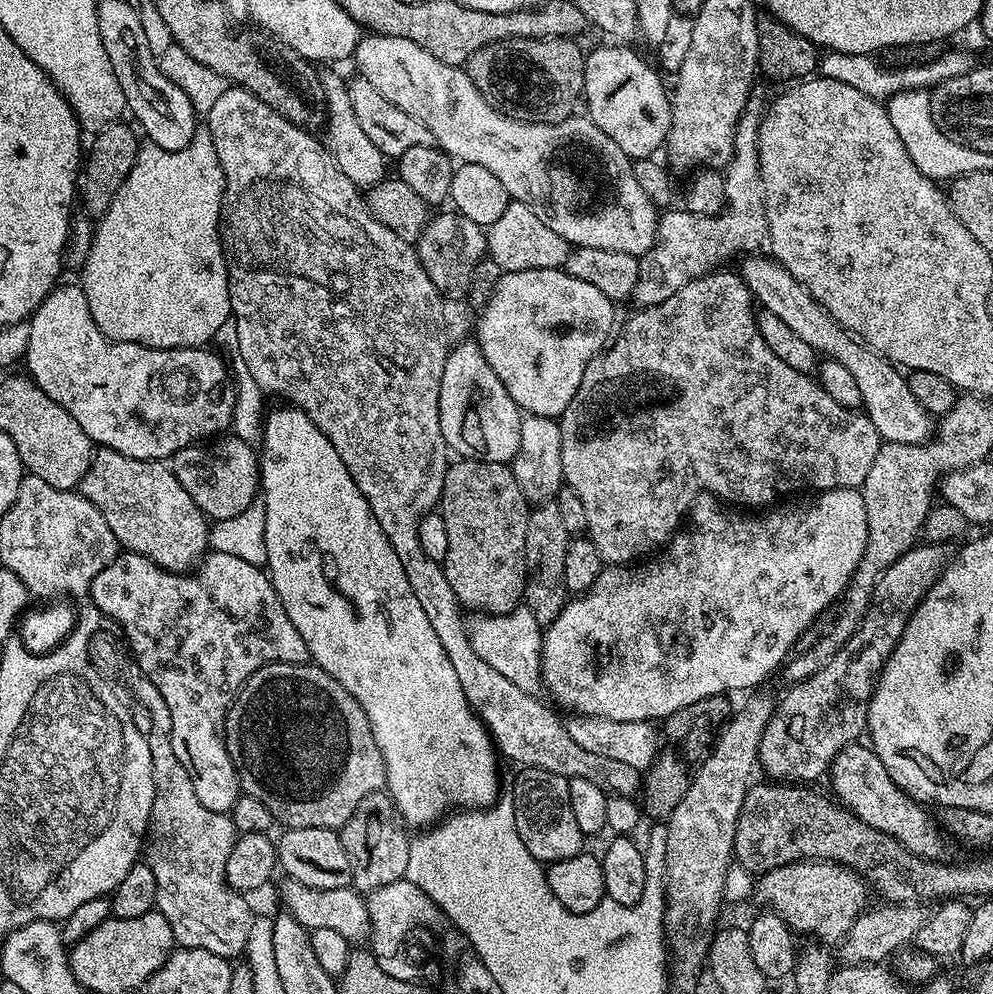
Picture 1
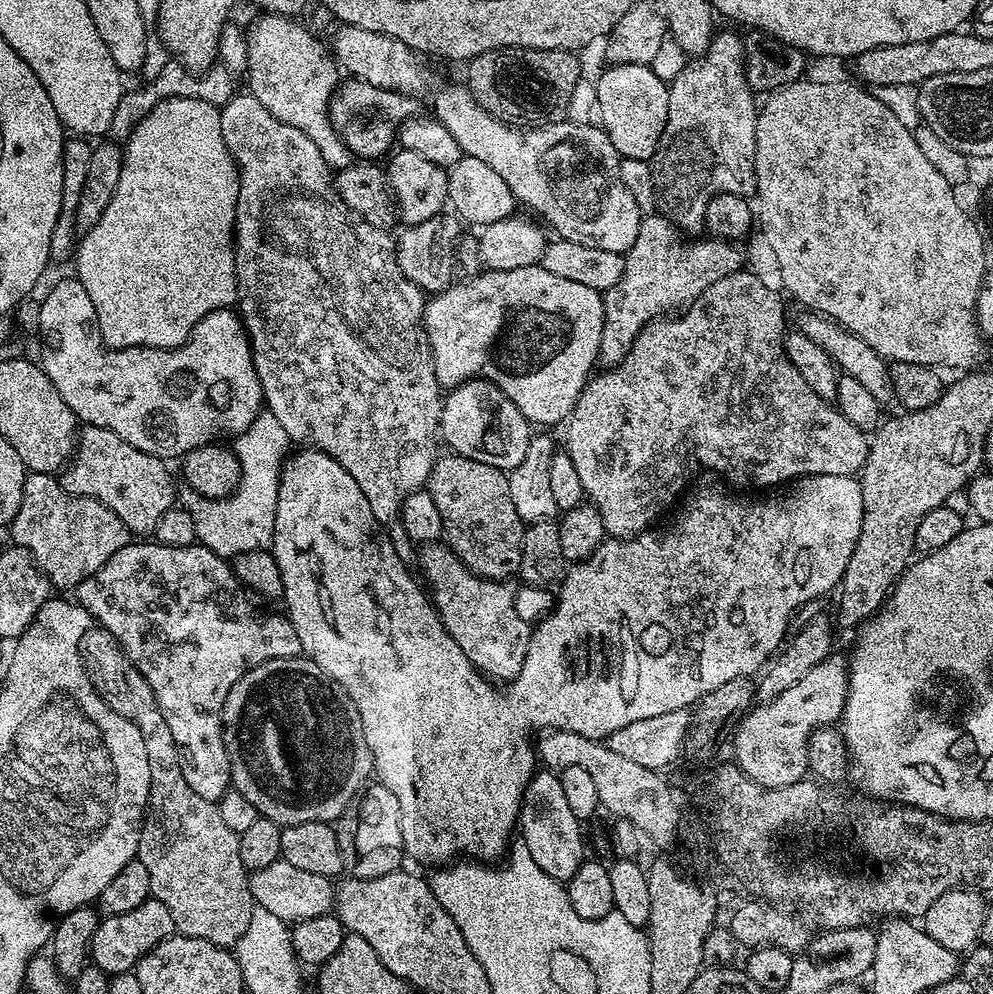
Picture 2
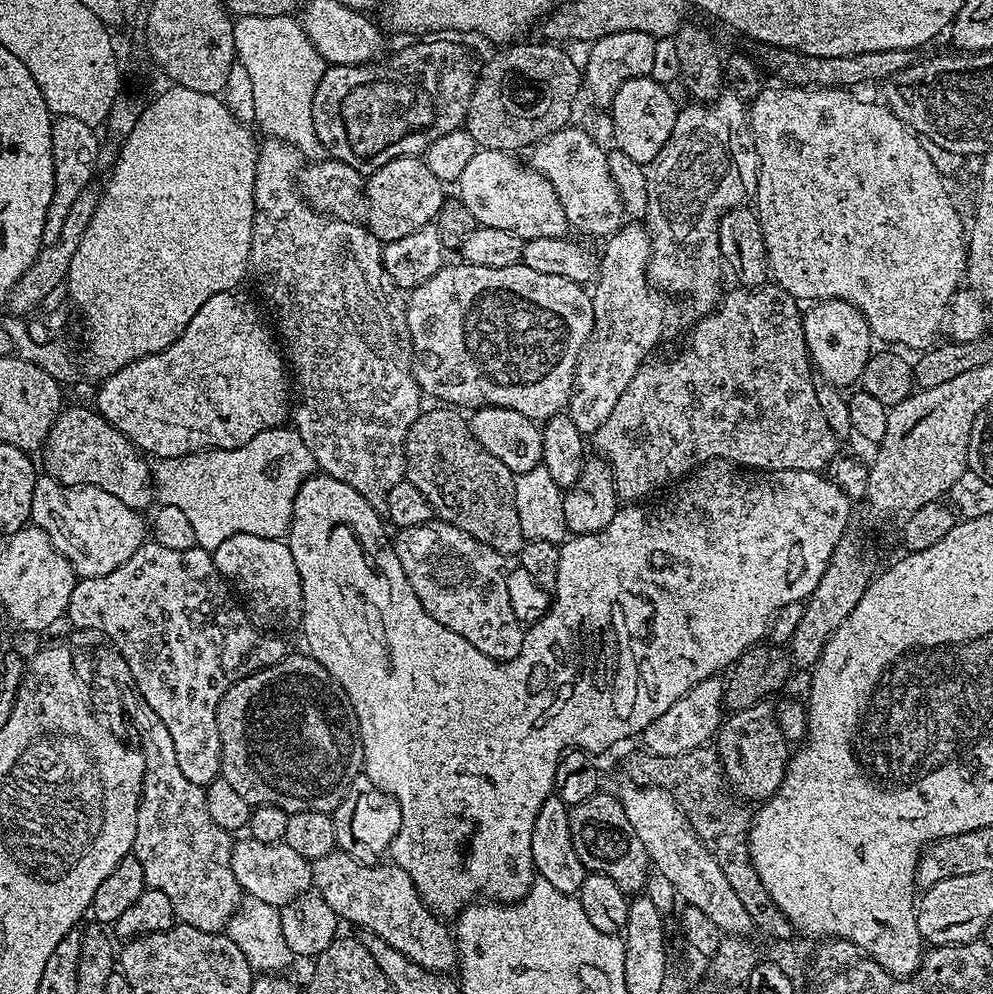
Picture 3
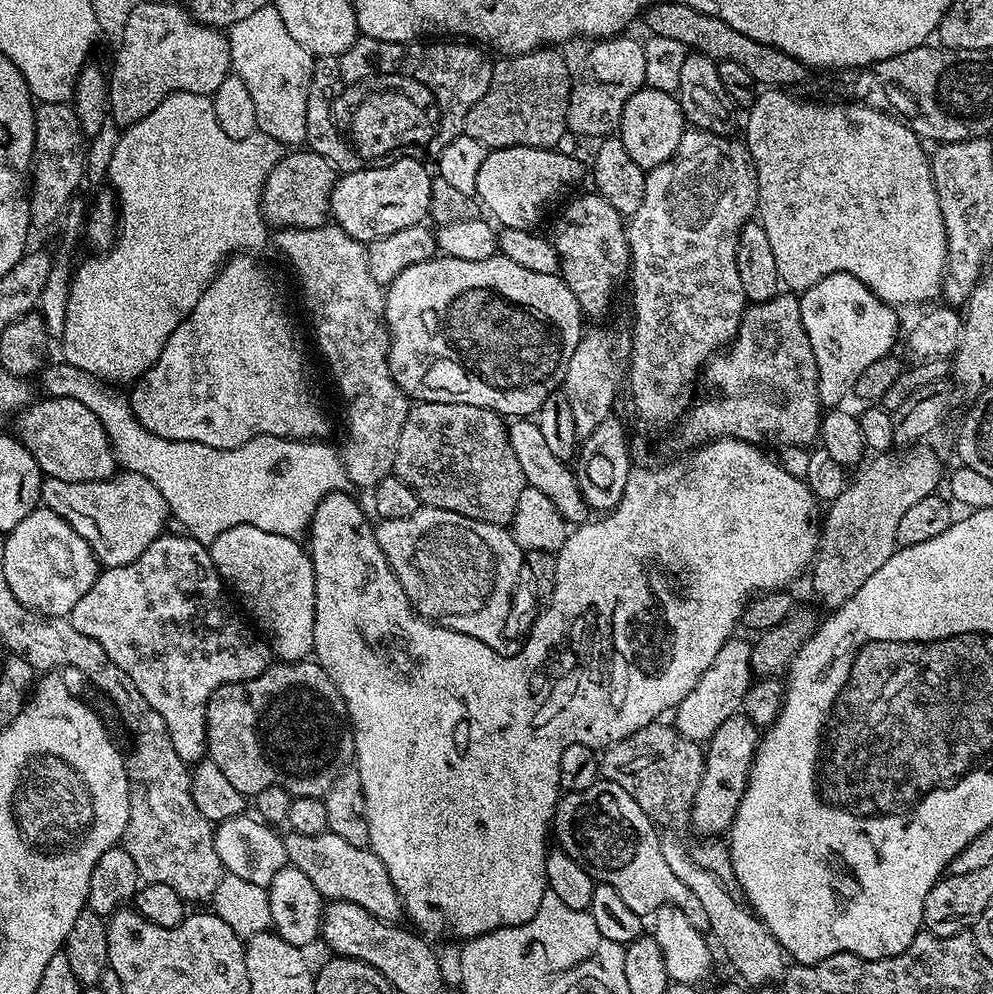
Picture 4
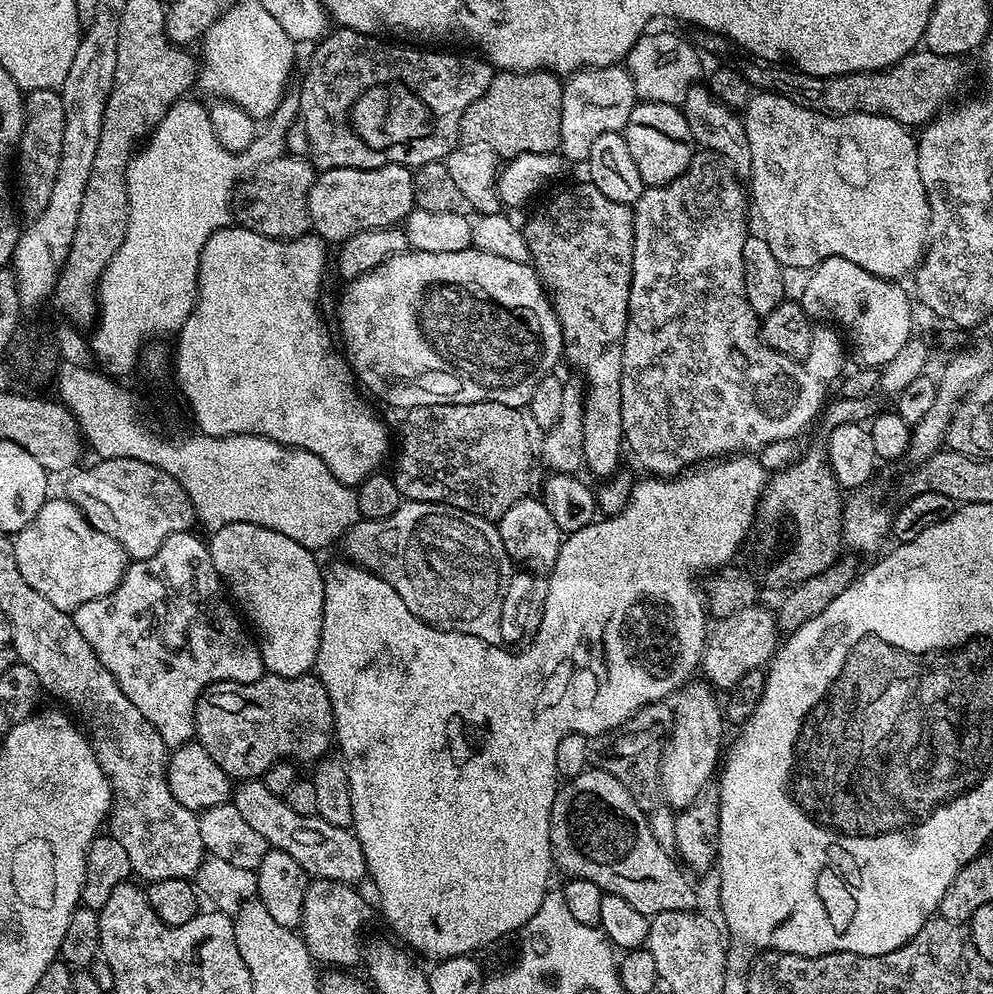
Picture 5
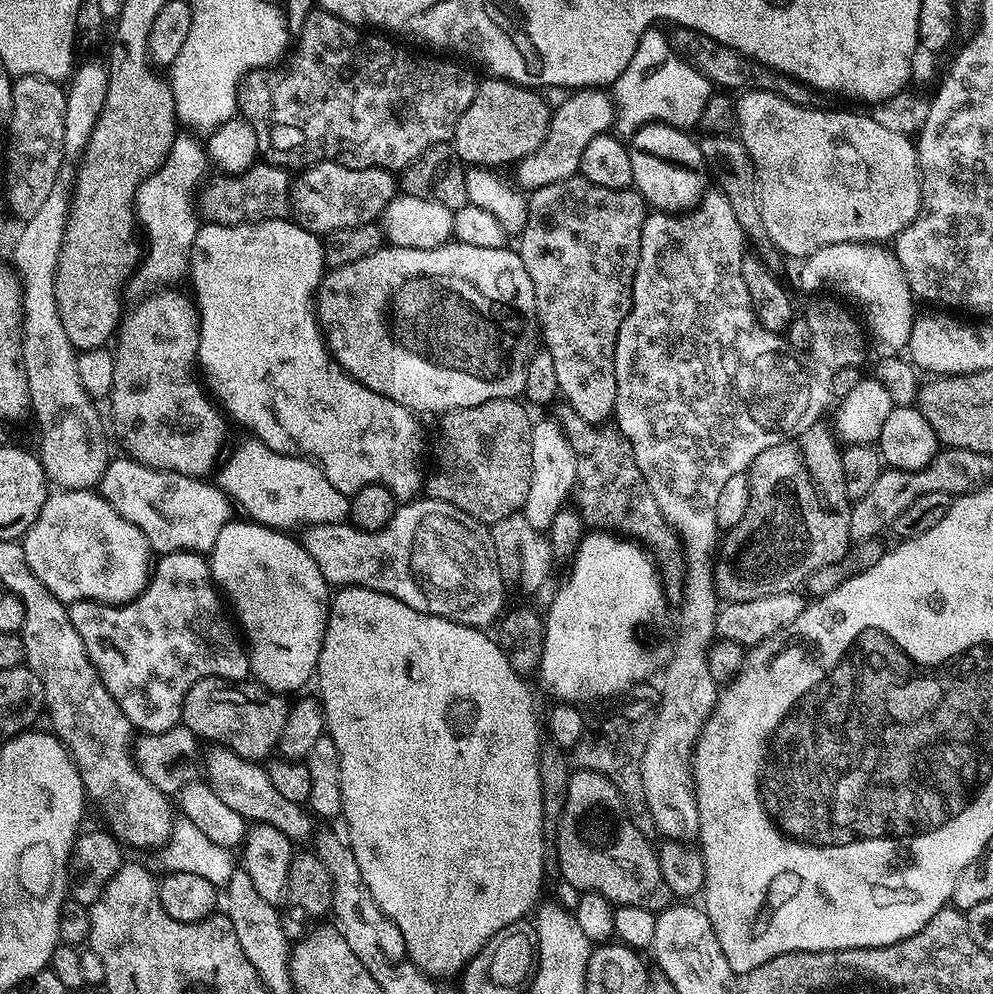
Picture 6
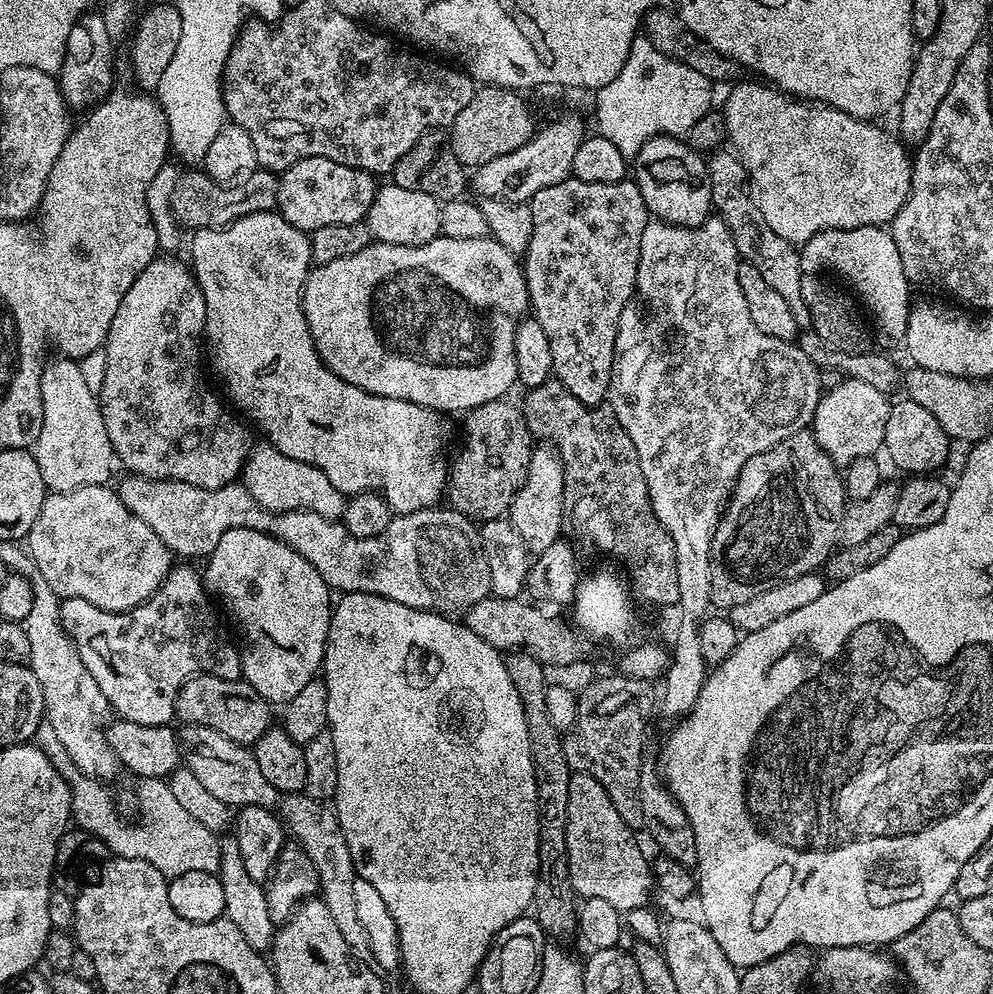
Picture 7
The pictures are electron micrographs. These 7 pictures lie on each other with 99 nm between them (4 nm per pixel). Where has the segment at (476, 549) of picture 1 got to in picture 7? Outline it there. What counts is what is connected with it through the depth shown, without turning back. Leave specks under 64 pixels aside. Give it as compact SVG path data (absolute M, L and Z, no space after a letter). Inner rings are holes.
M507 399L486 402L473 408L463 417L464 445L456 457L451 457L446 485L446 500L455 512L460 512L473 522L498 520L507 517L508 508L514 502L518 490L528 473L534 438L524 421L524 413L519 407L508 404Z

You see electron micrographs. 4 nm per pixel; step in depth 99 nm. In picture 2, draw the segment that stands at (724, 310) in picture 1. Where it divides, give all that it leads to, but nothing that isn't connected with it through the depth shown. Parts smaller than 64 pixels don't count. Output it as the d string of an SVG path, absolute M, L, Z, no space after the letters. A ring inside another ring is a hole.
M741 270L734 274L726 274L726 278L718 278L718 282L714 282L714 286L707 288L701 296L697 296L696 301L683 309L682 314L652 321L640 331L623 362L611 370L604 370L601 376L593 375L585 384L563 429L565 430L563 447L578 469L578 479L582 482L582 490L587 503L593 504L598 514L602 514L604 531L609 537L631 538L651 529L657 523L655 520L672 503L673 505L677 503L678 497L689 487L690 481L701 470L708 474L715 473L729 485L739 486L744 490L768 490L773 486L783 486L789 480L796 480L800 476L821 476L822 474L856 476L863 469L868 457L869 437L862 430L858 430L858 426L852 425L841 414L839 408L827 400L818 398L818 394L814 394L814 390L806 386L802 374L794 370L794 362L786 358L784 349L786 327L784 328L784 304L780 301L781 293L779 291L776 293L762 277L748 271Z

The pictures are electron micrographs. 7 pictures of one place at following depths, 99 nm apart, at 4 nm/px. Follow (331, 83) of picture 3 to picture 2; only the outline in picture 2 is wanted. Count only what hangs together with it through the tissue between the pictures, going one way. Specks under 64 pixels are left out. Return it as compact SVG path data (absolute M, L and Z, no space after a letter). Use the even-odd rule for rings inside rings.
M348 78L337 87L328 103L328 116L332 119L332 125L337 134L346 142L346 146L352 151L353 157L364 162L372 162L387 150L391 144L395 145L398 140L398 133L402 125L409 119L410 113L404 109L405 97L398 92L391 92L378 86L370 86L370 82L362 82L355 78Z

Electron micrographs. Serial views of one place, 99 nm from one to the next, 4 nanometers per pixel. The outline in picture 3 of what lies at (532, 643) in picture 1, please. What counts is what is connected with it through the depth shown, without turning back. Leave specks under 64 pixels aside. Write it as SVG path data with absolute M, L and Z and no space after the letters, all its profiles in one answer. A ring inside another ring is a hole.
M439 518L430 519L418 526L399 529L394 536L394 547L398 554L398 562L402 562L402 570L406 574L406 578L410 578L410 586L414 586L414 594L418 594L418 602L422 602L422 606L428 611L430 618L442 622L442 626L454 630L454 634L462 634L462 638L466 638L466 642L470 642L470 646L475 646L478 650L482 650L482 654L495 660L512 660L520 653L526 628L525 625L518 622L518 618L514 618L514 606L510 606L510 590L508 589L510 563L508 564L509 557L505 553L478 542L470 534L466 534L466 530L458 530L458 526Z

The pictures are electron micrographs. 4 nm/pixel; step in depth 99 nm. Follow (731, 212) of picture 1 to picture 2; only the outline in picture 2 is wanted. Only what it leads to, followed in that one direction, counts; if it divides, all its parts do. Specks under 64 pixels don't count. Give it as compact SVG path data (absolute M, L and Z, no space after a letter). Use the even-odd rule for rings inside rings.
M641 215L638 238L634 238L634 246L623 253L622 274L616 285L603 293L604 329L598 357L601 365L618 366L640 331L652 321L692 304L697 296L714 286L718 278L726 278L726 274L734 274L745 267L744 252L737 241L696 239L700 238L685 238L680 229L662 215Z

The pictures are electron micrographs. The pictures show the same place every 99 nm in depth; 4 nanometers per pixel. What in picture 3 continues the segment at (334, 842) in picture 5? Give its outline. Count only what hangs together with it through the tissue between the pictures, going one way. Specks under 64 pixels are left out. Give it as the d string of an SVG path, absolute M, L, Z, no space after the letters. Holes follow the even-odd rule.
M328 852L311 861L315 891L341 920L349 920L365 933L382 938L394 950L406 954L410 962L431 972L448 974L457 967L456 941L443 919L422 902L410 874L394 862L359 864L350 854Z

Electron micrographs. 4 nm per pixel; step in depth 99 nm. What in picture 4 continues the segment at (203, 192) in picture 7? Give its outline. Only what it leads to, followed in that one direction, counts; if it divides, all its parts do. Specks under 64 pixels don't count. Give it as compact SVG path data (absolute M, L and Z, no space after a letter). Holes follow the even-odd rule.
M311 150L289 151L273 166L260 196L260 213L273 229L323 228L329 223L330 194L338 179L331 162Z

